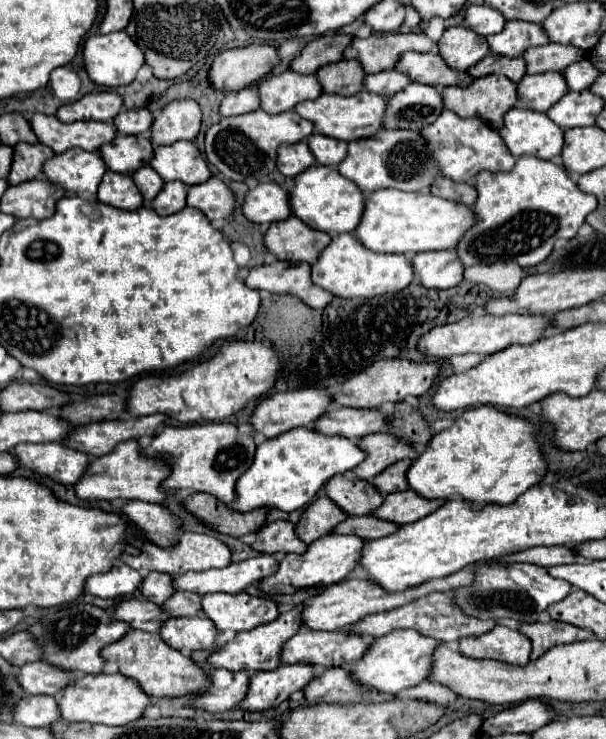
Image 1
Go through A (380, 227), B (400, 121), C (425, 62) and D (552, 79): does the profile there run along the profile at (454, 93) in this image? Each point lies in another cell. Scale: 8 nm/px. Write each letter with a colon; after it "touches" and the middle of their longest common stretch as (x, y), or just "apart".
A: apart
B: touches (442, 98)
C: touches (462, 86)
D: touches (516, 89)

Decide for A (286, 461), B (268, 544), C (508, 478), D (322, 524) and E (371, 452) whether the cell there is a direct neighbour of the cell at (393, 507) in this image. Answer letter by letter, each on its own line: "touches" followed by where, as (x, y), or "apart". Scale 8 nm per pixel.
A: apart
B: apart
C: touches (423, 496)
D: apart
E: apart

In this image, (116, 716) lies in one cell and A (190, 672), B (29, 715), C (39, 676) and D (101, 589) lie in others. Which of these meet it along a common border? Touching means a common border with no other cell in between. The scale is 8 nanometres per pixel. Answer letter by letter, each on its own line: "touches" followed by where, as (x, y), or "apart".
A: touches (137, 684)
B: touches (58, 708)
C: touches (65, 685)
D: apart

